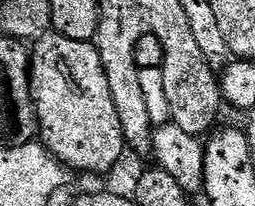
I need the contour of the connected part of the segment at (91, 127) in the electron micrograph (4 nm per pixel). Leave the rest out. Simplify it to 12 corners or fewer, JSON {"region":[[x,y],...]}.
{"region":[[54,32],[29,50],[38,137],[68,171],[125,154],[94,45]]}

